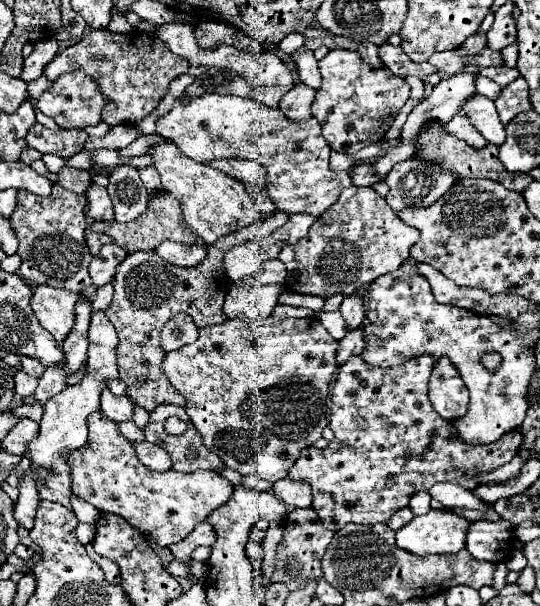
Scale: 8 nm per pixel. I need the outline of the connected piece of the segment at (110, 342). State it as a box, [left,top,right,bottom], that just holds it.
[29,311,117,509]

